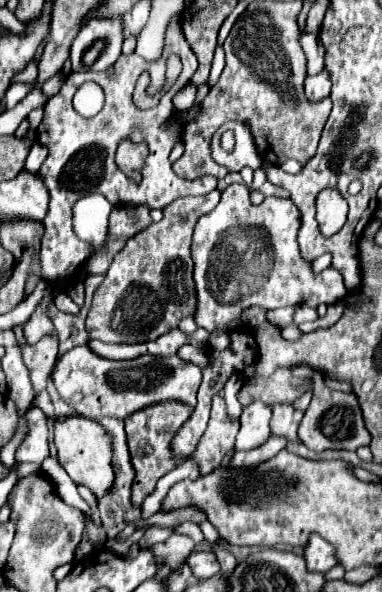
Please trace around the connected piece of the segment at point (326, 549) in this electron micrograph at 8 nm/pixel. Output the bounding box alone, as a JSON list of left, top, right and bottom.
[305,534,337,574]

